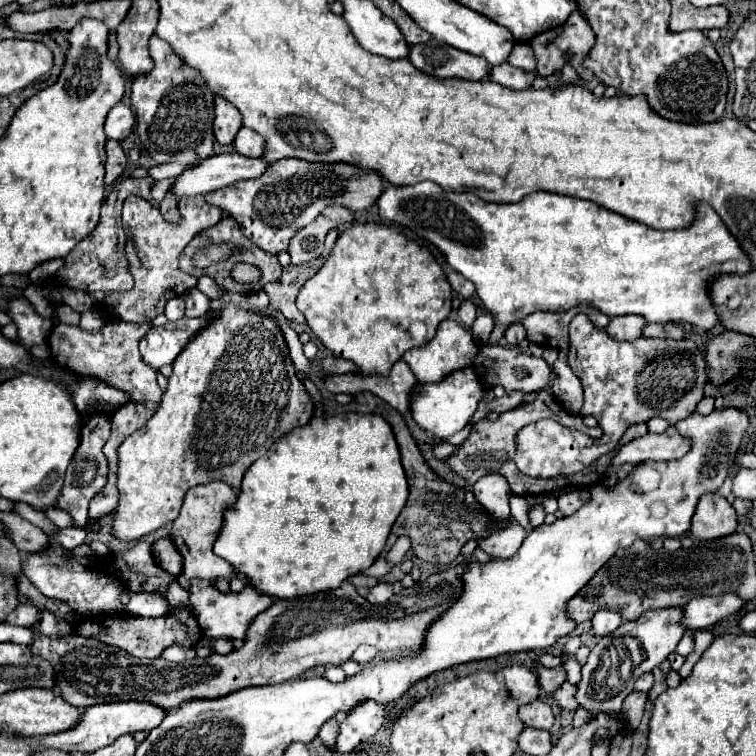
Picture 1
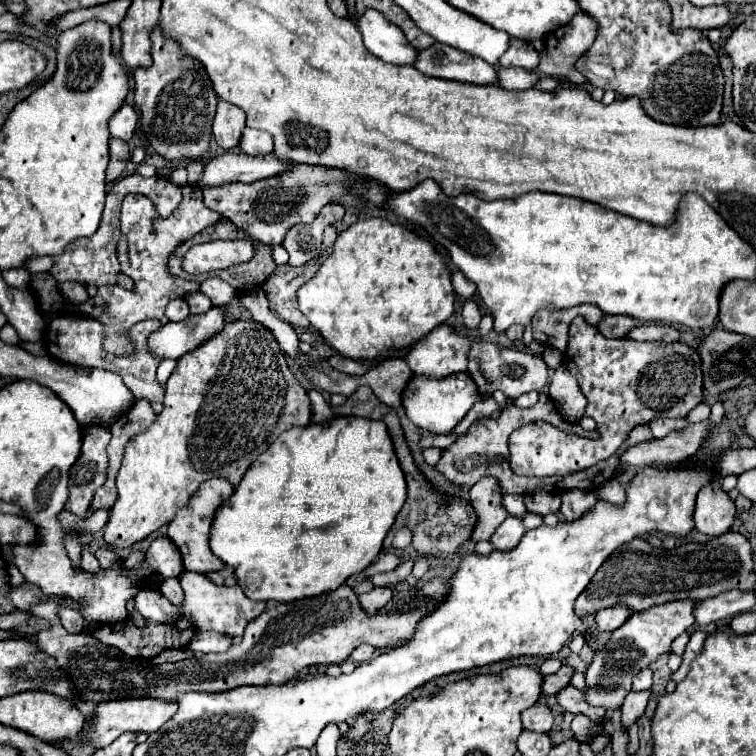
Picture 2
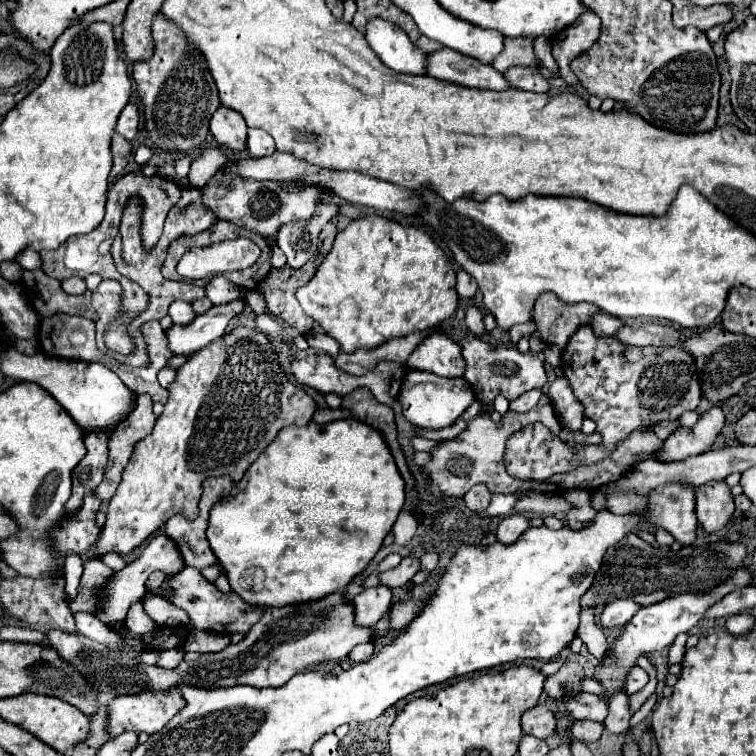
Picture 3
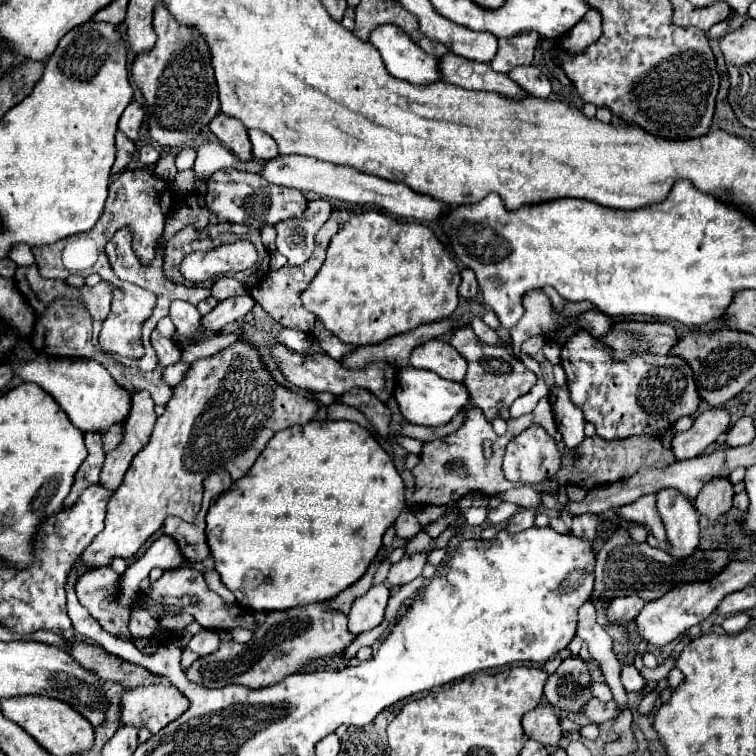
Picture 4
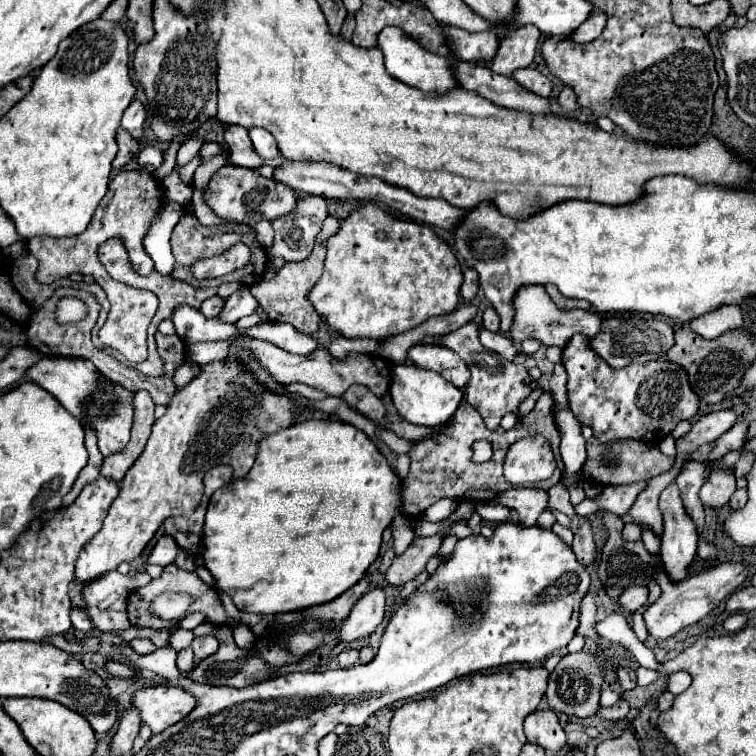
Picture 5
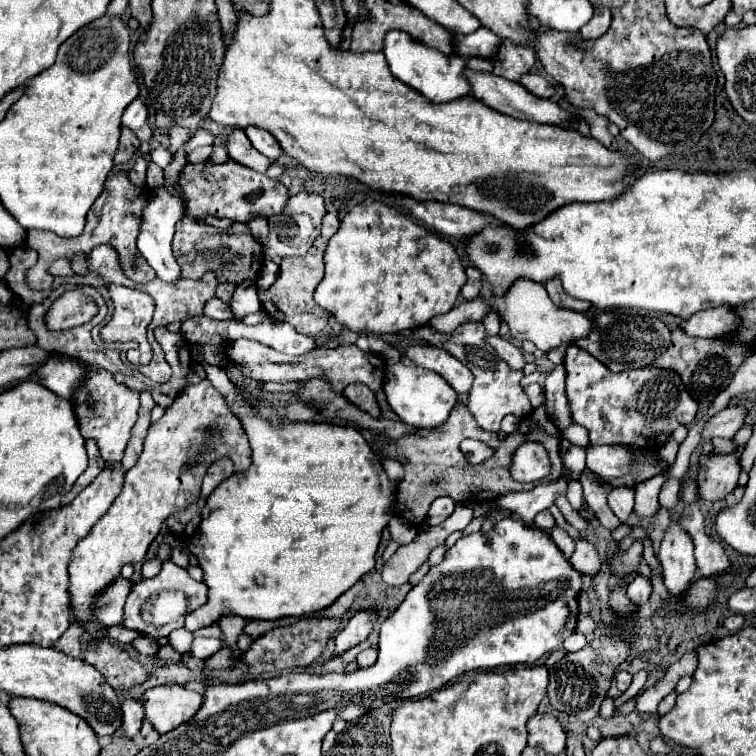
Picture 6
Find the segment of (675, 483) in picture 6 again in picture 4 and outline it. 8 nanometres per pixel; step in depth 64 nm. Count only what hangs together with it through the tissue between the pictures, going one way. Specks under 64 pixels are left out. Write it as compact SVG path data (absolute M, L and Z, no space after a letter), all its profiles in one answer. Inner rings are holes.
M676 488L656 492L656 508L672 544L672 556L690 556L698 546L698 514L694 504Z

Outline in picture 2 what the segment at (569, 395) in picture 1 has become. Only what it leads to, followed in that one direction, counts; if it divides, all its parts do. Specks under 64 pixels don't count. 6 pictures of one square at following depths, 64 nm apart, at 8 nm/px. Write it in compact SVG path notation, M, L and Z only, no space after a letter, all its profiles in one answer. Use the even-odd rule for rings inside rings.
M560 364L556 368L548 394L552 396L552 402L556 404L556 408L560 408L560 414L564 418L578 422L584 416L586 398L580 390L578 380L568 372L568 368L564 364Z

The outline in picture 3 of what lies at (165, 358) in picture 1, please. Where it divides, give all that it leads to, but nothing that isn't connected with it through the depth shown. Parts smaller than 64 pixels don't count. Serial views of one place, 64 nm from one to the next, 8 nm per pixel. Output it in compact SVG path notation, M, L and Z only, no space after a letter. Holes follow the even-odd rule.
M234 300L222 306L212 306L206 314L198 314L190 324L172 324L166 330L168 348L174 356L190 356L212 340L224 336L224 330L232 316L244 310L244 300Z

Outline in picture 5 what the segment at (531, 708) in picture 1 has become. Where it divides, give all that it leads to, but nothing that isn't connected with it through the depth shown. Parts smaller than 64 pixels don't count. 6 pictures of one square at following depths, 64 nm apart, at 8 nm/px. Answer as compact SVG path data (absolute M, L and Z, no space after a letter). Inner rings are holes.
M536 710L526 716L524 732L528 742L540 744L544 750L558 752L566 746L566 734L552 710Z

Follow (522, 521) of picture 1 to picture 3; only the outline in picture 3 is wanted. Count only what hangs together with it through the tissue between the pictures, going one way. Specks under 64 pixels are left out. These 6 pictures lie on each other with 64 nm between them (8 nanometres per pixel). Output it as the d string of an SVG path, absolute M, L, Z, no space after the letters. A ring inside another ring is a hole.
M493 494L490 506L484 512L475 513L482 518L510 515L517 501L515 494Z

